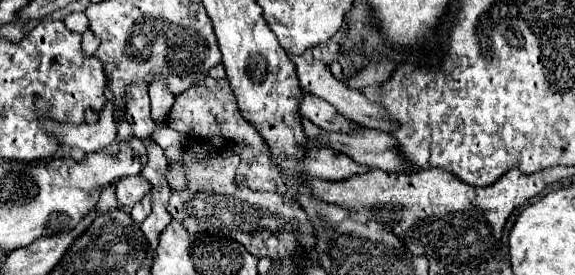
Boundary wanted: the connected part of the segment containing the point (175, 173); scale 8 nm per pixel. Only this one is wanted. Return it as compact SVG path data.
M171 164L167 168L167 180L173 190L181 190L181 186L185 186L185 168L179 164Z

